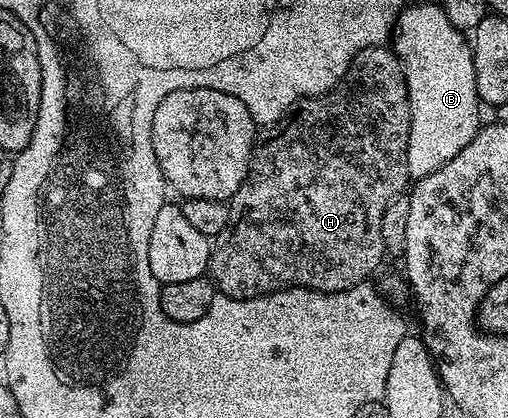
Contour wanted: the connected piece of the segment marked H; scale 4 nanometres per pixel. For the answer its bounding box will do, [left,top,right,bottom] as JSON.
[209,47,412,299]

